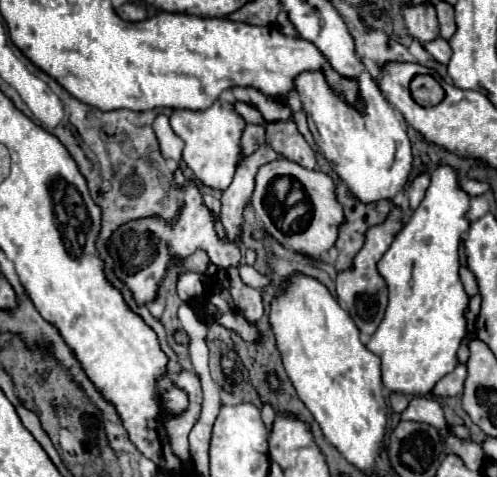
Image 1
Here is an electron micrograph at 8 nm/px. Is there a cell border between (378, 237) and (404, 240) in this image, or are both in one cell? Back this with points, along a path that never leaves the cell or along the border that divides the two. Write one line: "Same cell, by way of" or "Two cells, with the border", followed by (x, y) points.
Two cells, with the border (383, 318), (388, 305), (388, 289), (385, 280), (377, 271), (377, 263), (391, 246), (395, 235), (403, 227), (406, 217)

